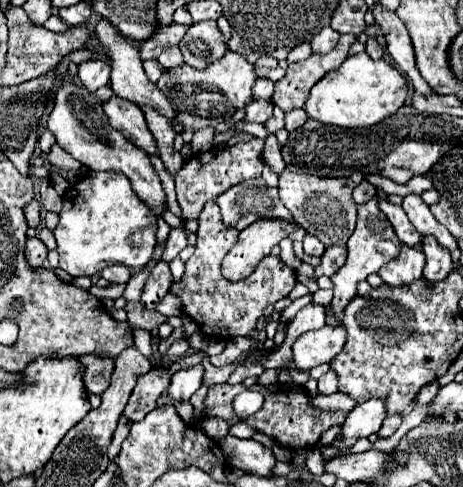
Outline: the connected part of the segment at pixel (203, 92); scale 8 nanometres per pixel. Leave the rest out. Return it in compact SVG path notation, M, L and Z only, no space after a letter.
M227 50L223 58L207 64L203 70L195 70L189 64L165 70L157 82L157 88L161 88L171 106L175 106L179 122L183 122L187 130L199 130L225 122L225 118L231 116L237 108L251 102L251 88L255 80L257 76L253 72L253 66L245 62L241 54Z

